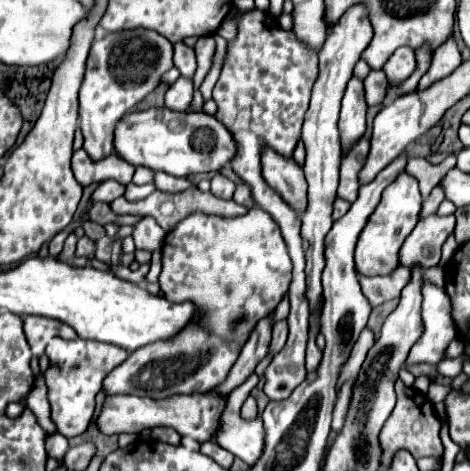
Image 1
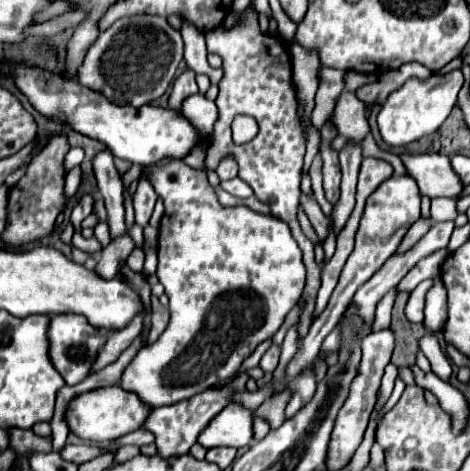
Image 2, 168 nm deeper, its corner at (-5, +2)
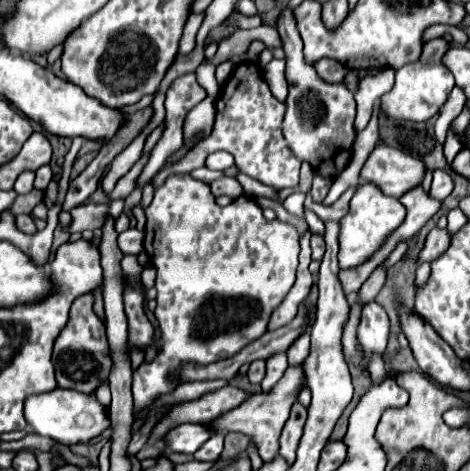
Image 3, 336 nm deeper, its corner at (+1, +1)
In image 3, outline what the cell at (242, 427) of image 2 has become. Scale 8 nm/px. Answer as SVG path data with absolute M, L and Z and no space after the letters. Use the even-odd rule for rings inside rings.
M182 423L172 427L162 437L162 445L166 445L170 451L192 455L196 449L200 449L200 445L204 443L204 439L208 439L208 435L212 435L212 431L206 425Z

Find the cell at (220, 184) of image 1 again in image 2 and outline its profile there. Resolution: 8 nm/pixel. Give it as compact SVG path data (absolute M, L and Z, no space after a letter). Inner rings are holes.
M224 158L222 162L220 162L220 166L216 168L216 174L218 174L218 178L224 182L224 180L232 180L232 178L236 178L236 174L238 174L238 166L236 166L236 162L234 162L234 158Z

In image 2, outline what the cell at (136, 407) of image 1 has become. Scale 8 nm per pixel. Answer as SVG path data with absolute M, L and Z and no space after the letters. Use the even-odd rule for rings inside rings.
M104 386L92 392L84 392L78 398L72 400L66 412L66 422L72 434L76 434L82 440L108 444L120 436L126 436L138 428L144 426L146 418L150 416L152 408L138 398L138 394L128 392L120 386Z

